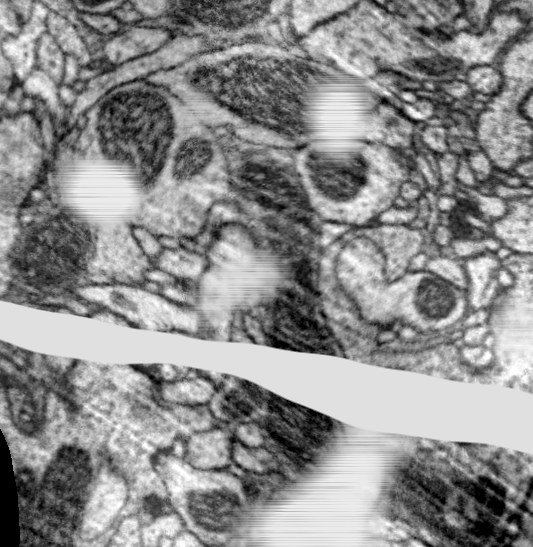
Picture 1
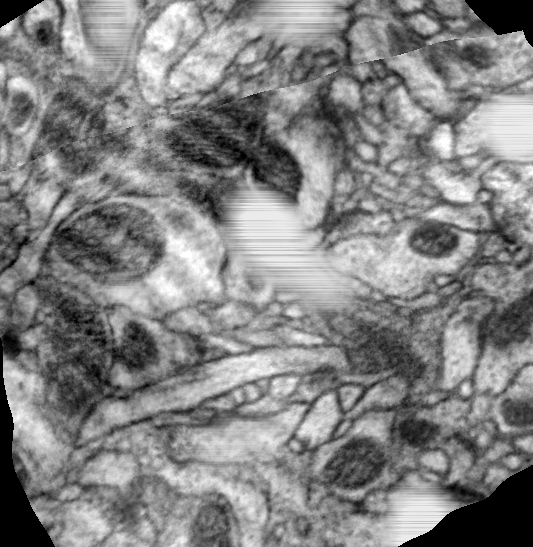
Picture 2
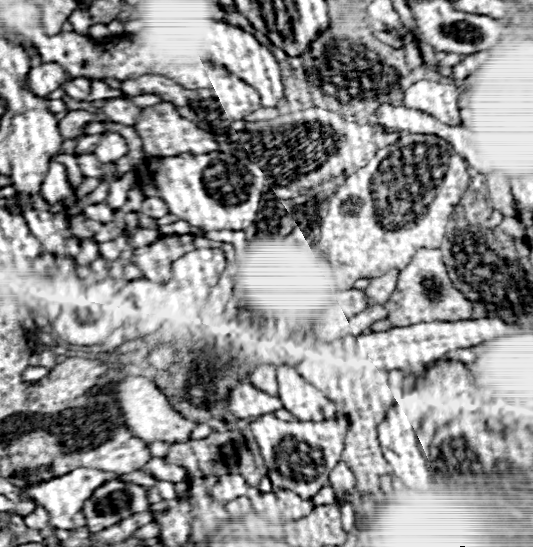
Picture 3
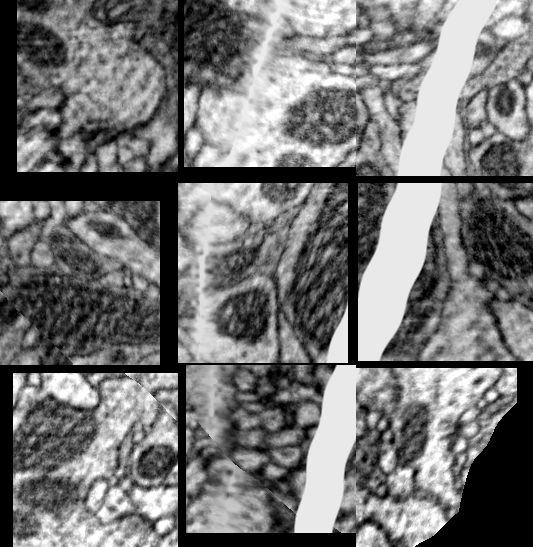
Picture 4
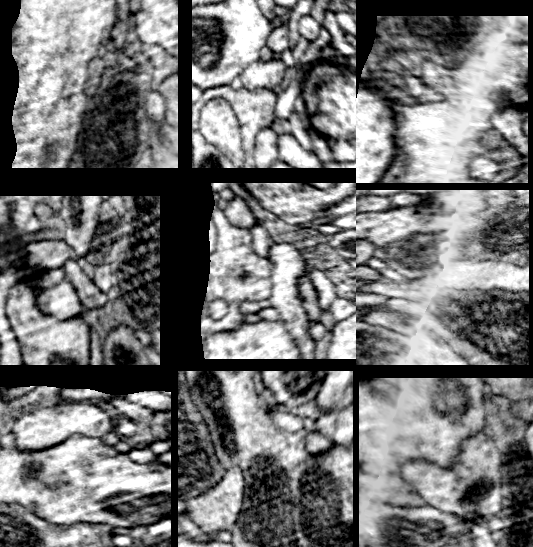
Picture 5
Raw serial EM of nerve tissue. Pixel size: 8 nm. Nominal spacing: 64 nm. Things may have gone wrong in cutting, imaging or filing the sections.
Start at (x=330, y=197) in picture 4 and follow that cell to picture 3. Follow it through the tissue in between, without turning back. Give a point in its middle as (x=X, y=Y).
(x=286, y=157)

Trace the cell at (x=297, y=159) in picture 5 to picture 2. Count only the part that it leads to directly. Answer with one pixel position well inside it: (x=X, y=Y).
(x=476, y=218)

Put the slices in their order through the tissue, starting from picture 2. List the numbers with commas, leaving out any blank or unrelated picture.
2, 3, 1, 4, 5

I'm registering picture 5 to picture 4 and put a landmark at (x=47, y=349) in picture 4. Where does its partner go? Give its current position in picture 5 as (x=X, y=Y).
(x=192, y=490)

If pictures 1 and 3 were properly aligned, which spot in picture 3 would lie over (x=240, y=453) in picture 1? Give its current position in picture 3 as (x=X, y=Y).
(x=276, y=398)

